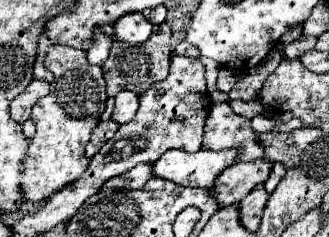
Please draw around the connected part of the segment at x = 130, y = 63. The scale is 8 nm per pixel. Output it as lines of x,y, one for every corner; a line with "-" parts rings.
167,22
155,26
151,38
139,46
131,46
115,40
111,46
109,60
105,60
105,64
101,66
107,82
107,96
115,96
121,90
143,94
151,84
163,80
169,74
169,64
171,64
171,28

